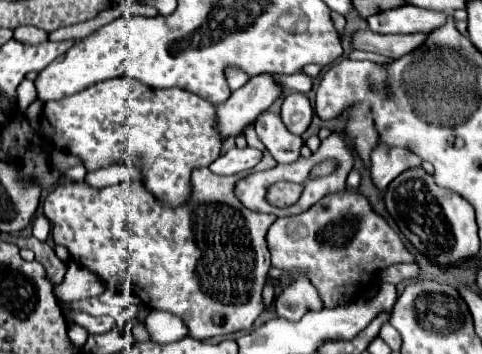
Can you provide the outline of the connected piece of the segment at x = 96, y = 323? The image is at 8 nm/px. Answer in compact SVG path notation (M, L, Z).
M77 312L75 318L73 318L75 324L79 326L85 326L89 334L103 334L103 332L109 332L113 326L115 326L115 320L111 316L89 316L89 314L83 314L83 312Z

